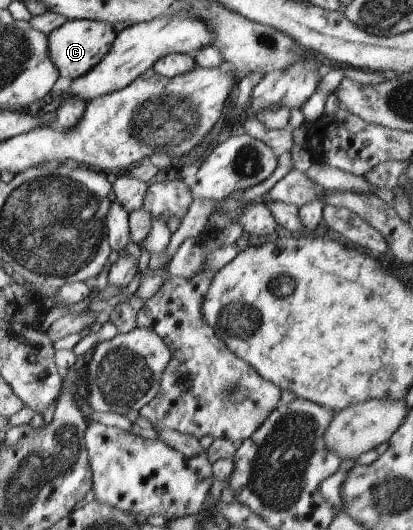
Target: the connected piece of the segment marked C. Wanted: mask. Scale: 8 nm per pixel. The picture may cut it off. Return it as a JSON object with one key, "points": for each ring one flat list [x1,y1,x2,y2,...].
{"points":[[66,20,60,27,53,29,46,35,46,47,48,47,48,59,58,72,58,77,76,77,84,75,92,69,105,53,108,53,116,33,109,23,94,20]]}

